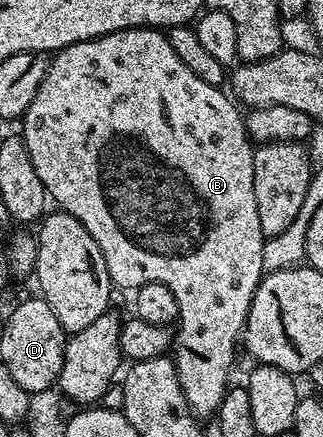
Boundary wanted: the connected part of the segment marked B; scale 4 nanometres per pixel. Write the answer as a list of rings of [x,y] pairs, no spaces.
[[[150,27],[124,28],[94,40],[75,42],[56,53],[49,60],[49,70],[19,124],[19,135],[25,141],[27,154],[31,154],[31,166],[35,166],[35,174],[39,174],[39,182],[43,182],[48,199],[52,203],[54,200],[57,203],[54,205],[60,211],[70,212],[85,227],[87,234],[95,238],[105,259],[110,281],[116,287],[118,284],[130,290],[142,288],[145,284],[162,284],[171,290],[171,294],[175,294],[179,302],[177,320],[181,329],[176,329],[171,359],[177,366],[183,398],[187,398],[187,406],[198,418],[212,417],[227,391],[233,355],[237,348],[239,352],[239,341],[245,330],[245,320],[249,317],[249,307],[263,275],[263,248],[267,239],[259,226],[259,206],[255,206],[255,148],[245,130],[245,116],[240,112],[242,109],[221,91],[218,85],[195,78],[195,74],[191,74],[191,70],[179,62],[179,54],[171,50],[171,42],[164,31]]]

